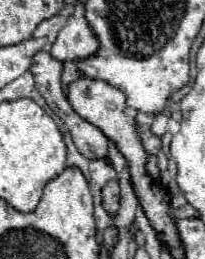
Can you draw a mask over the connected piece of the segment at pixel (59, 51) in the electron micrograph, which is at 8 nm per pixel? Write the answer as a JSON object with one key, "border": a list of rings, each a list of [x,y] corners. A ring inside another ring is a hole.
{"border":[[[69,16],[53,42],[51,56],[59,62],[87,58],[95,54],[97,46],[97,38],[91,32],[87,20],[83,16]]]}

